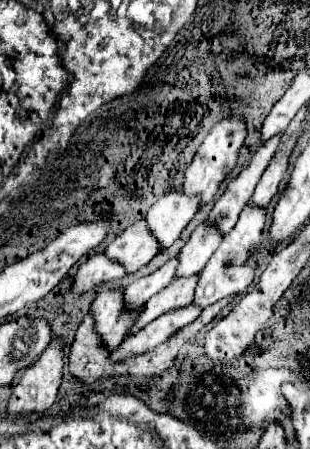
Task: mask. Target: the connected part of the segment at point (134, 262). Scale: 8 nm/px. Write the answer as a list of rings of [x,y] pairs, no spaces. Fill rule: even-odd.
[[[136,221],[132,227],[128,227],[122,235],[118,235],[104,251],[104,255],[120,263],[128,275],[136,273],[140,267],[150,263],[150,259],[158,253],[156,239],[148,233],[148,227],[142,221]]]

